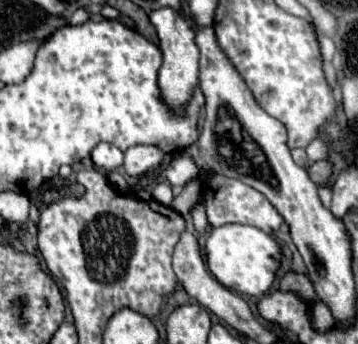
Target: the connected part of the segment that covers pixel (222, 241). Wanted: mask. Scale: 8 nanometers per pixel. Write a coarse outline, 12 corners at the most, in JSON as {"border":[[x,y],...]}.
{"border":[[253,226],[211,228],[213,276],[263,296],[281,266],[279,242]]}

